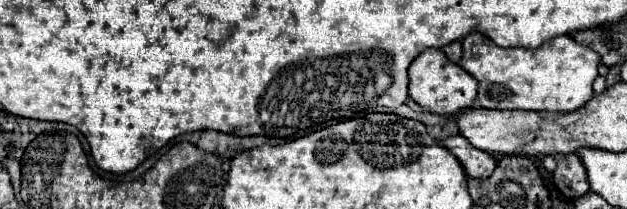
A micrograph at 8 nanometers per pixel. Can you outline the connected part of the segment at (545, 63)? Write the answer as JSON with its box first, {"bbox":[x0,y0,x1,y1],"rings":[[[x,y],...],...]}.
{"bbox":[461,32,601,112],"rings":[[[471,32],[463,38],[463,58],[461,66],[479,82],[477,100],[483,108],[497,110],[547,110],[547,112],[573,112],[581,108],[589,98],[593,98],[593,82],[599,76],[597,68],[601,58],[591,48],[577,44],[571,36],[557,36],[537,50],[525,48],[499,48],[481,32]]]}

